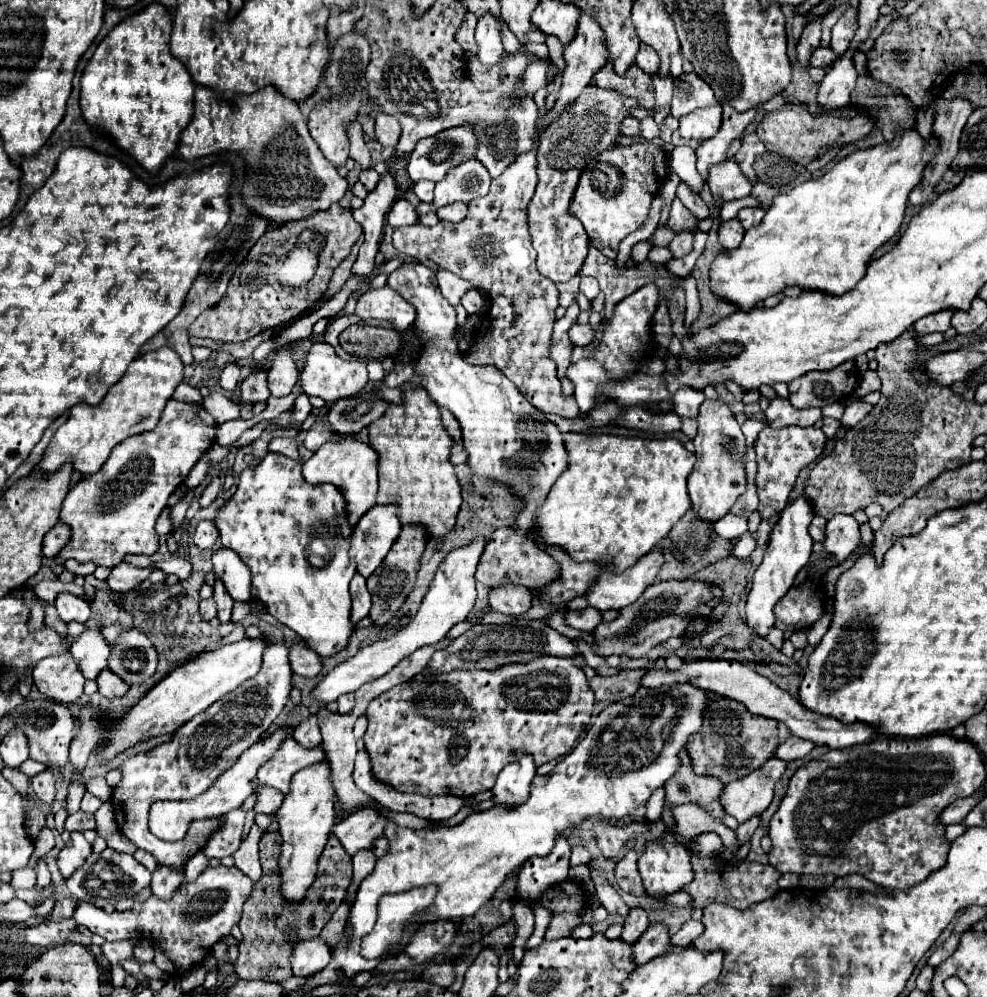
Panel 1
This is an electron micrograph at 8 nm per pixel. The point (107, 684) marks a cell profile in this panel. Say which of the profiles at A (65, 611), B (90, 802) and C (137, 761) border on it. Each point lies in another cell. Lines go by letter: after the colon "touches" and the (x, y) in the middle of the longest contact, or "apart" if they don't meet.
A: apart
B: apart
C: apart

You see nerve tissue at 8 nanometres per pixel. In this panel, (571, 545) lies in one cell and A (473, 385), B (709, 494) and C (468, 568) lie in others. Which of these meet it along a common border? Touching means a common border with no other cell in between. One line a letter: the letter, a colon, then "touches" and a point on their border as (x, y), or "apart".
A: touches (554, 482)
B: touches (686, 480)
C: apart

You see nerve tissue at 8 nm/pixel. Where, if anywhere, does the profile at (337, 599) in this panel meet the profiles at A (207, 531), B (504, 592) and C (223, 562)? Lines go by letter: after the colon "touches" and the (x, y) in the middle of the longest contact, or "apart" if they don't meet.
A: touches (216, 528)
B: apart
C: touches (246, 566)

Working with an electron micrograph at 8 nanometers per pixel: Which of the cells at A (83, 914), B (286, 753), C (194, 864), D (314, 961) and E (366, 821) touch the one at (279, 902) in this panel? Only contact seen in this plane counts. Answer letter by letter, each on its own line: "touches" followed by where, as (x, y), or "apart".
A: touches (245, 902)
B: apart
C: apart
D: touches (300, 940)
E: touches (341, 843)

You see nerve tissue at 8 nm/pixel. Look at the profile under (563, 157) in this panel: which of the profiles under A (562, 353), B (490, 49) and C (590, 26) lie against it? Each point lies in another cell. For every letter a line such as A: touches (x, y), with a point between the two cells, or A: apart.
A: apart
B: apart
C: touches (564, 109)

